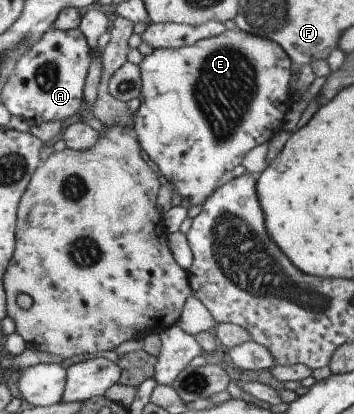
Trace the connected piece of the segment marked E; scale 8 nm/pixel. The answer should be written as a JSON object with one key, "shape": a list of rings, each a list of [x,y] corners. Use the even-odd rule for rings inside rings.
{"shape":[[[227,30],[224,34],[221,34],[220,36],[210,37],[207,39],[199,40],[195,45],[188,45],[187,47],[181,47],[179,49],[173,49],[173,48],[165,48],[165,49],[155,49],[155,51],[148,56],[144,56],[143,63],[140,65],[140,72],[142,73],[142,94],[140,97],[141,104],[140,108],[138,110],[138,113],[136,114],[136,120],[135,120],[135,136],[138,138],[138,142],[140,143],[140,146],[142,147],[142,150],[145,151],[145,153],[149,156],[150,160],[153,160],[155,162],[155,165],[159,168],[161,174],[167,178],[168,182],[170,182],[172,185],[176,187],[177,192],[181,194],[183,197],[187,197],[190,199],[189,208],[191,206],[195,206],[195,204],[204,204],[205,201],[209,200],[211,196],[216,192],[217,190],[217,182],[227,174],[227,172],[233,170],[233,168],[237,168],[237,166],[242,165],[244,162],[246,155],[248,153],[251,153],[251,150],[254,150],[257,146],[269,143],[271,138],[282,131],[284,123],[286,123],[286,118],[290,111],[294,109],[295,101],[292,98],[292,92],[289,90],[291,88],[291,78],[293,77],[295,64],[291,61],[291,58],[289,55],[287,55],[287,52],[275,42],[272,42],[270,39],[263,39],[262,37],[259,37],[258,35],[253,35],[244,31],[238,30]]]}

